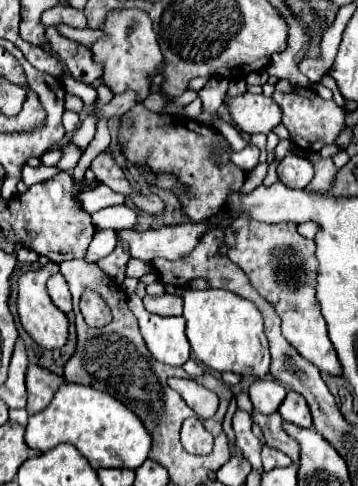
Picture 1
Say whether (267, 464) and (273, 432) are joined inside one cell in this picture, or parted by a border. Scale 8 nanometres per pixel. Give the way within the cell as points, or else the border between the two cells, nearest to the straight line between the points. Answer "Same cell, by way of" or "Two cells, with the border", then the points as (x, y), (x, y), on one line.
Two cells, with the border (263, 442), (265, 442), (268, 446), (276, 448), (276, 450), (281, 450), (282, 452), (284, 452), (284, 454), (287, 454), (293, 460), (294, 464)

